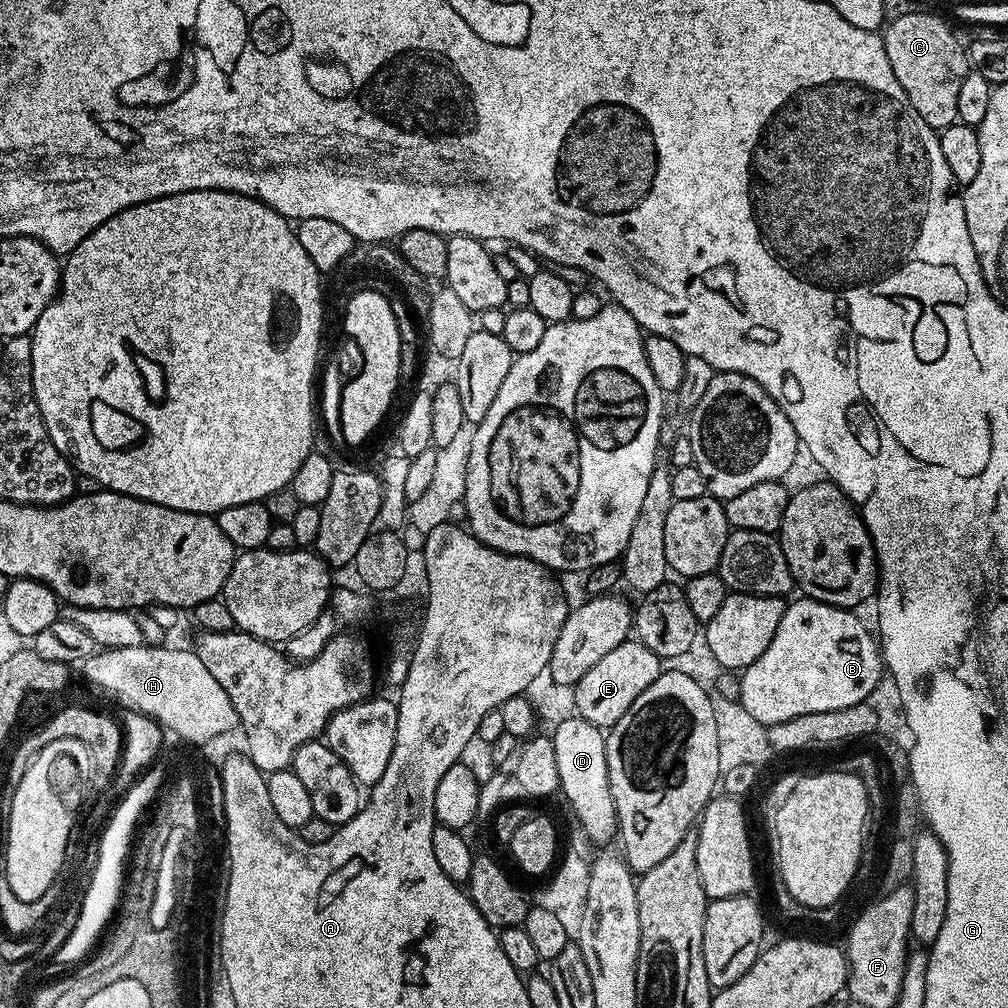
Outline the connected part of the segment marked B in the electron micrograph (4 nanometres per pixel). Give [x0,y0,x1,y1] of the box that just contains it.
[738,599,886,726]

